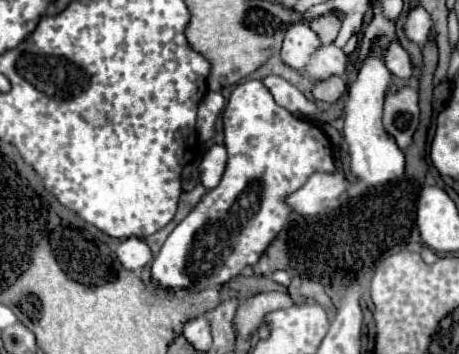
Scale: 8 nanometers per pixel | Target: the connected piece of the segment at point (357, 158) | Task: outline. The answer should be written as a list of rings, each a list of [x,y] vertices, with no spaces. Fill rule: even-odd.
[[[369,57],[359,69],[357,79],[349,89],[349,101],[345,103],[343,139],[347,141],[349,155],[351,155],[349,171],[369,187],[385,185],[393,179],[399,179],[405,173],[405,155],[395,145],[395,139],[383,129],[381,123],[383,97],[385,97],[385,89],[389,87],[389,81],[391,81],[391,73],[381,61],[381,57]]]

